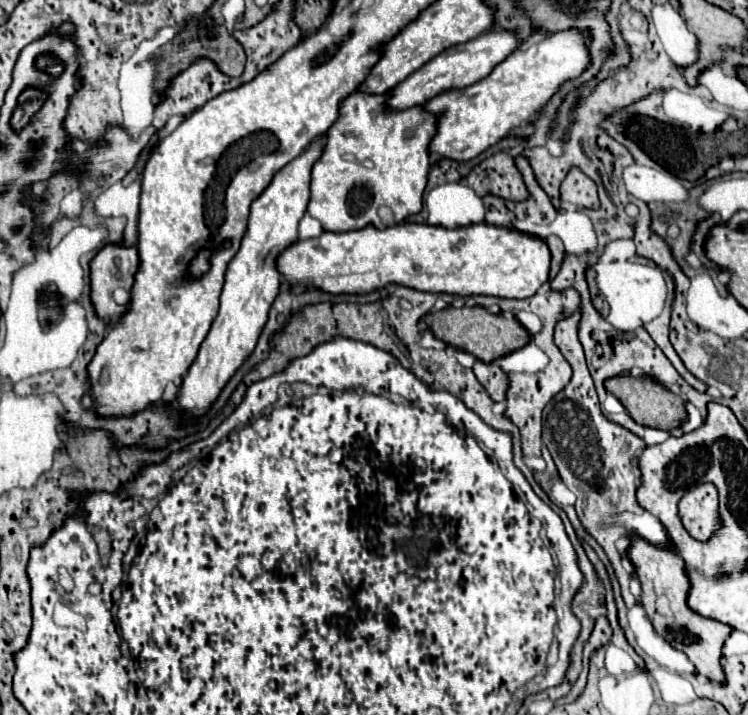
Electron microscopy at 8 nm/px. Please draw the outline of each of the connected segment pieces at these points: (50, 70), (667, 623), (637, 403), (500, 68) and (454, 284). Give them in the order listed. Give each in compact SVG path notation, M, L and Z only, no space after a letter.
M42 53L42 55L38 55L36 61L34 61L34 65L36 65L36 69L40 73L46 73L50 77L56 77L56 75L60 75L60 71L64 71L64 63L54 53Z
M636 535L632 537L632 547L628 547L628 559L632 561L634 575L642 585L640 605L650 619L654 631L674 649L686 653L686 657L694 663L700 675L706 675L714 681L724 681L724 673L720 667L720 649L732 629L716 619L694 613L686 605L690 581L684 575L684 561L680 559L680 555L676 551L660 551L660 547L652 547L652 543Z
M616 375L604 381L604 387L620 399L620 403L626 407L630 417L644 427L658 427L658 429L674 429L686 419L686 409L684 409L684 399L660 383L648 379L648 377L634 377L634 375Z
M576 31L554 33L526 51L516 49L504 63L498 63L488 77L474 85L440 93L424 105L424 111L436 117L436 137L432 137L428 147L430 155L440 155L450 161L474 159L506 137L512 127L536 115L558 85L578 77L588 63L586 43Z
M426 223L384 229L368 225L360 231L324 231L320 237L294 241L276 257L276 269L292 287L316 287L332 295L366 295L398 283L430 293L526 299L548 281L550 251L538 237L486 223L458 229Z

